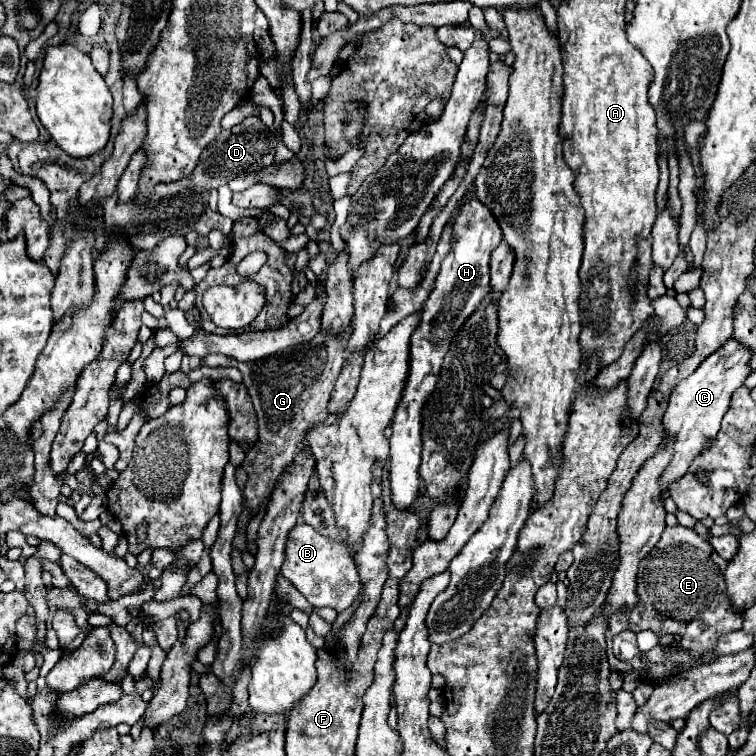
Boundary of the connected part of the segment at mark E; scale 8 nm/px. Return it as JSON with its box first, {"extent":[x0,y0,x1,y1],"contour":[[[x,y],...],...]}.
{"extent":[606,524,742,672],"contour":[[[680,524],[676,526],[666,526],[662,538],[658,540],[658,544],[652,548],[652,552],[640,562],[640,570],[638,570],[638,604],[632,610],[620,610],[618,614],[612,614],[610,618],[610,628],[606,632],[606,642],[608,642],[608,662],[612,670],[618,672],[628,672],[630,664],[626,662],[614,662],[614,654],[612,654],[612,636],[620,634],[622,630],[632,630],[638,634],[638,630],[654,630],[656,634],[680,634],[684,632],[684,636],[688,636],[688,640],[684,638],[684,648],[688,648],[694,656],[702,656],[706,652],[710,652],[714,648],[714,644],[718,642],[718,638],[726,632],[734,632],[742,628],[742,616],[732,612],[730,600],[726,596],[724,590],[724,568],[726,568],[726,560],[720,558],[714,548],[702,540],[694,530],[684,528]]]}

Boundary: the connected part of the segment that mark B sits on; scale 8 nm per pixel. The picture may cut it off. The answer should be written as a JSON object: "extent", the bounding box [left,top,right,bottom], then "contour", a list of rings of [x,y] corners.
{"extent":[282,524,360,612],"contour":[[[296,524],[292,528],[286,542],[286,560],[282,564],[282,574],[298,588],[298,592],[304,594],[304,598],[314,608],[328,606],[336,612],[342,612],[354,602],[360,592],[360,574],[354,558],[350,558],[348,552],[340,548],[340,544],[332,544],[330,538],[318,534],[308,524]]]}

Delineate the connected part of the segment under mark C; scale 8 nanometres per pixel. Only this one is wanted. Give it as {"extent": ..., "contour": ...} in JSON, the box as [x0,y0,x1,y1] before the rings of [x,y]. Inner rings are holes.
{"extent":[660,338,754,490],"contour":[[[730,338],[716,352],[712,352],[696,368],[694,374],[684,378],[674,388],[674,392],[670,396],[668,412],[664,414],[664,426],[666,426],[668,436],[676,436],[676,446],[674,446],[672,462],[660,476],[662,490],[668,490],[668,484],[672,480],[678,480],[688,470],[688,464],[694,460],[694,456],[698,456],[704,450],[706,440],[716,436],[716,432],[720,430],[720,420],[728,410],[734,390],[740,388],[744,384],[744,380],[748,378],[748,374],[752,372],[752,368],[750,368],[752,356],[754,354],[750,348],[742,346],[736,338]]]}

